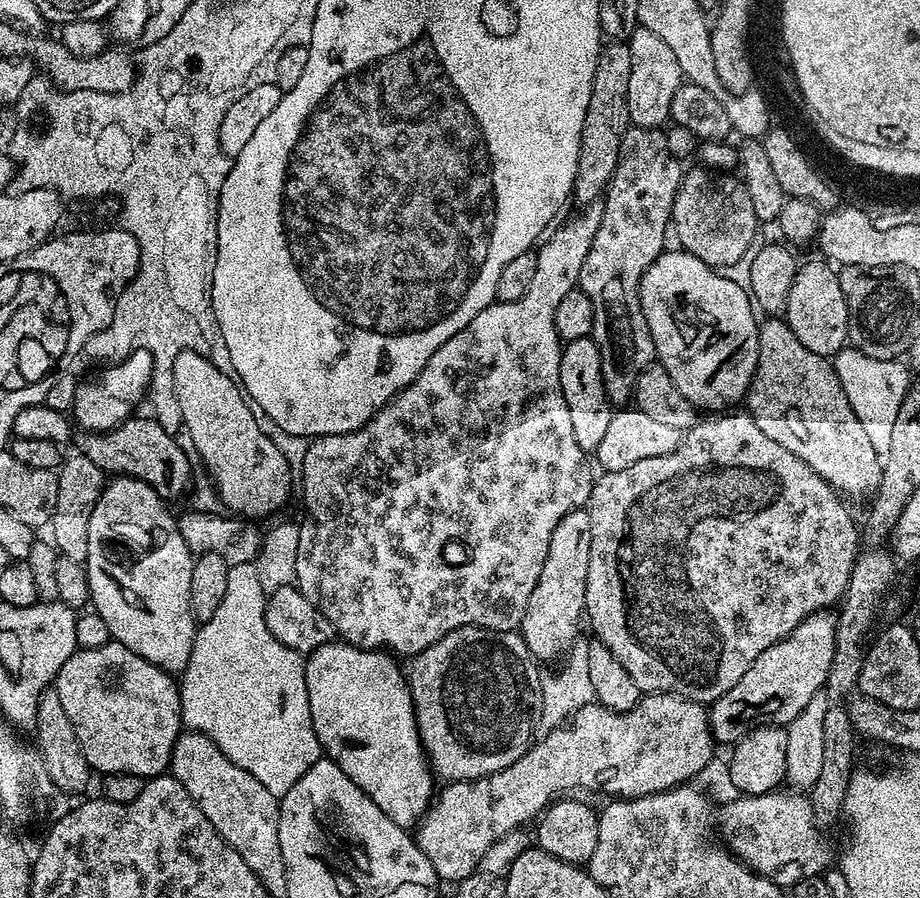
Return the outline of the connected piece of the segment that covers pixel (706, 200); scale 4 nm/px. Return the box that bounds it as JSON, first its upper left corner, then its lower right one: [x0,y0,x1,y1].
[670,166,758,270]

